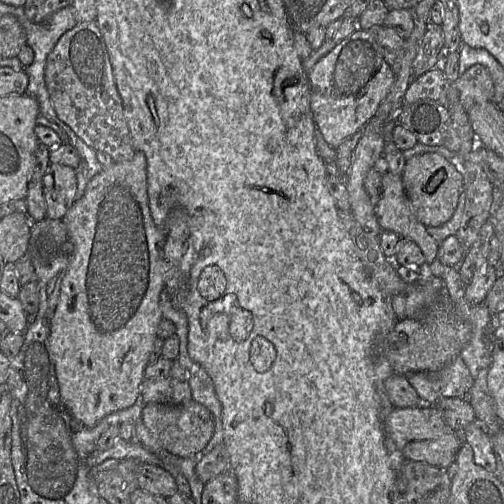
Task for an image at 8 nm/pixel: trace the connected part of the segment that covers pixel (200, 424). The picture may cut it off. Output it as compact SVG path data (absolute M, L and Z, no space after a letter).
M192 399L179 405L148 403L142 410L142 421L165 452L182 458L200 452L214 434L213 415L204 405Z

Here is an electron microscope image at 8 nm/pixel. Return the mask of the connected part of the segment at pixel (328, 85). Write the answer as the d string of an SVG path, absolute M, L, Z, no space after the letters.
M360 28L322 57L308 77L310 106L316 127L334 149L375 116L394 83L393 70L385 61L372 33Z

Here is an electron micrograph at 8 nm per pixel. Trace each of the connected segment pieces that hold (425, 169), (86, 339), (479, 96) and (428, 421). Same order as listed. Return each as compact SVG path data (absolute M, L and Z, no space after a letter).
M435 152L417 154L406 160L402 180L417 218L426 227L442 226L452 217L463 186L463 176L457 162L451 162Z
M136 150L134 152L134 156L132 159L125 161L125 162L120 162L120 163L113 162L112 165L110 165L109 167L104 167L101 172L96 174L88 182L83 196L80 199L74 201L74 203L72 204L70 209L67 211L66 215L61 219L63 221L63 223L65 224L65 227L66 227L66 230L68 233L68 238L71 240L71 242L74 245L74 252L73 252L68 270L67 270L64 278L62 279L59 301L58 301L55 313L51 319L49 345L50 345L50 349L52 352L52 360L53 360L54 365L55 365L56 375L58 378L58 382L59 382L59 386L60 386L60 390L61 390L61 394L62 394L62 399L67 404L67 406L68 406L69 410L71 411L74 419L77 420L84 427L90 427L90 428L94 427L105 416L111 414L111 413L114 413L116 411L119 411L119 410L127 409L127 408L131 407L132 405L134 405L134 403L136 402L136 400L140 394L142 379L144 377L144 370L145 370L146 366L148 365L149 352L152 349L153 343L155 342L156 338L158 337L157 336L158 326L159 326L160 321L163 318L163 314L162 314L162 311L160 308L160 294L163 291L168 279L170 277L172 277L176 268L178 266L180 266L182 256L184 256L187 253L186 239L190 236L192 244L195 247L197 246L196 230L194 230L194 228L192 226L192 221L191 221L191 218L189 217L188 212L183 207L176 206L176 207L172 208L169 211L167 217L165 218L165 220L163 221L162 224L158 225L158 224L154 223L153 218L152 218L151 213L150 213L149 204L148 204L146 167L147 167L147 163L146 163L145 154L142 151L138 151L138 150Z
M476 64L471 66L455 81L459 99L466 111L479 103L488 102L494 92L494 84L487 69Z
M435 405L394 407L385 423L390 437L406 459L424 461L439 468L448 469L452 466L463 443L461 435L445 423Z

